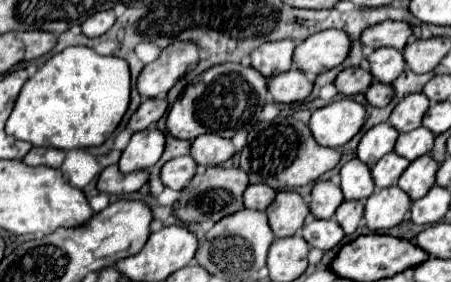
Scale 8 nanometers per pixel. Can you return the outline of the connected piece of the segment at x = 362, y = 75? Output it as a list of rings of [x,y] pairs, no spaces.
[[[359,66],[359,68],[345,68],[337,80],[335,80],[335,86],[341,94],[359,94],[359,92],[365,92],[373,82],[373,76],[369,72],[367,66]]]

